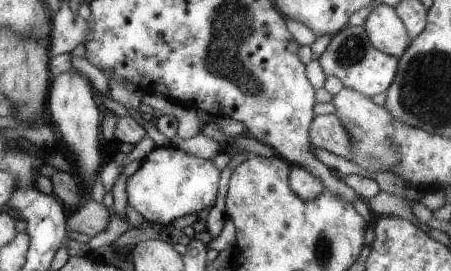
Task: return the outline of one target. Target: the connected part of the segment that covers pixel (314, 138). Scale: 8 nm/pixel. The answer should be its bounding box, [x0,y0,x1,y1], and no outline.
[310,113,350,160]

